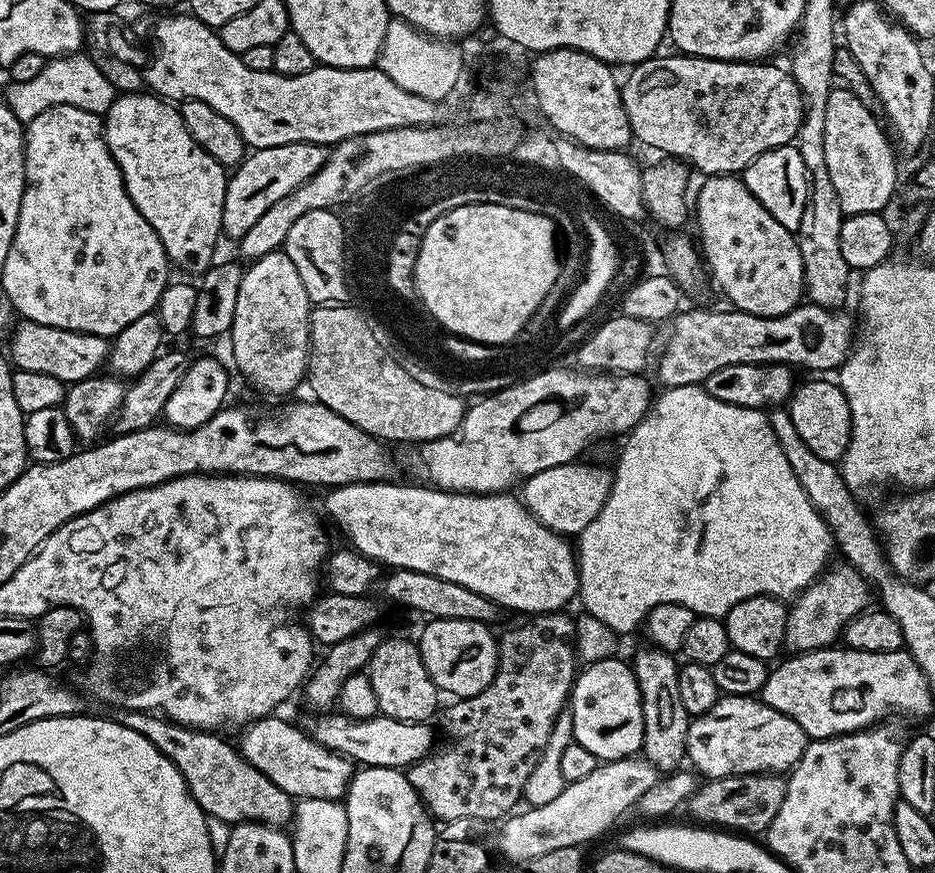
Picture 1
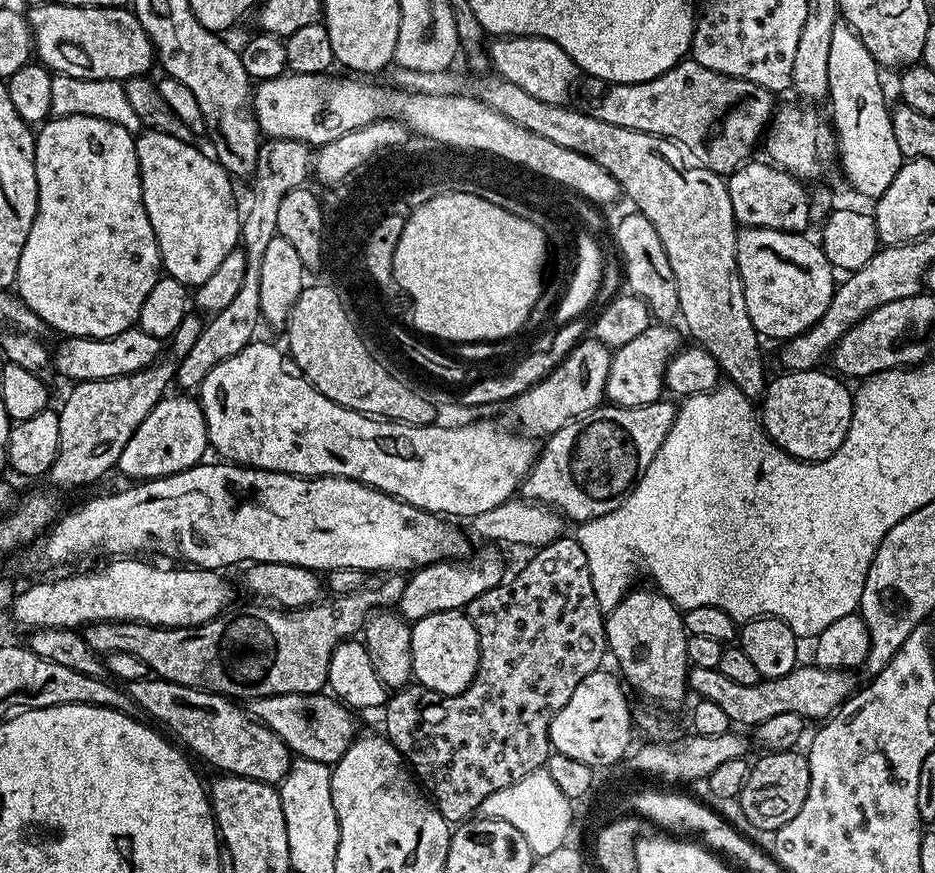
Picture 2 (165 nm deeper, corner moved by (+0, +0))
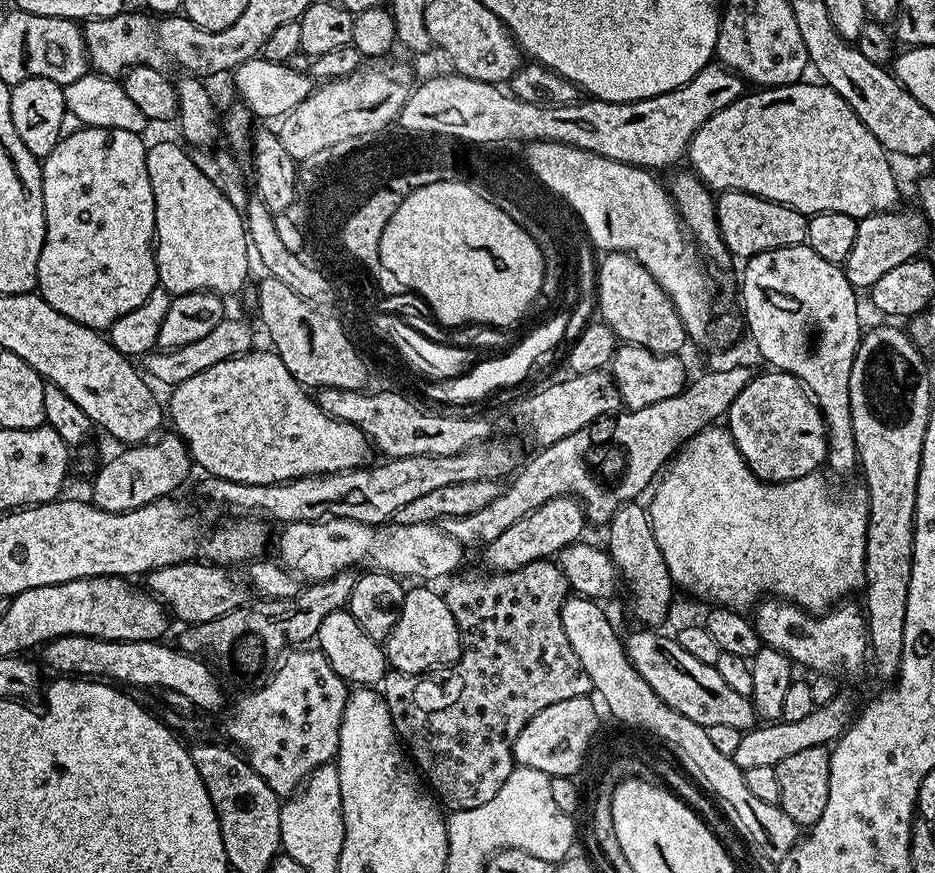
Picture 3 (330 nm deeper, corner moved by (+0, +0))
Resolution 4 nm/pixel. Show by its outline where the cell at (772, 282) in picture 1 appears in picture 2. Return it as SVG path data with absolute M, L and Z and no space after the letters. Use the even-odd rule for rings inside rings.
M741 227L736 234L736 261L750 322L761 337L783 342L813 328L836 293L837 277L821 245L799 232Z

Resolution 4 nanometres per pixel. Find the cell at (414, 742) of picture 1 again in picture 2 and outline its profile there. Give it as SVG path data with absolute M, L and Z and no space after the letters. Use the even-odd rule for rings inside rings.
M311 692L310 694L274 694L266 698L247 701L246 711L260 724L265 724L282 742L288 751L301 760L313 760L334 766L350 750L356 740L358 729L353 709L340 703L331 694Z

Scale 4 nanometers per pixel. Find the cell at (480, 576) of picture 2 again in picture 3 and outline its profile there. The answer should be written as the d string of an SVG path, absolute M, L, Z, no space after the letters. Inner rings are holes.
M559 496L518 518L514 526L498 534L498 538L483 549L484 560L492 572L513 572L535 560L555 557L566 546L577 543L583 537L580 535L584 532L584 524L586 517L580 501L570 496Z

